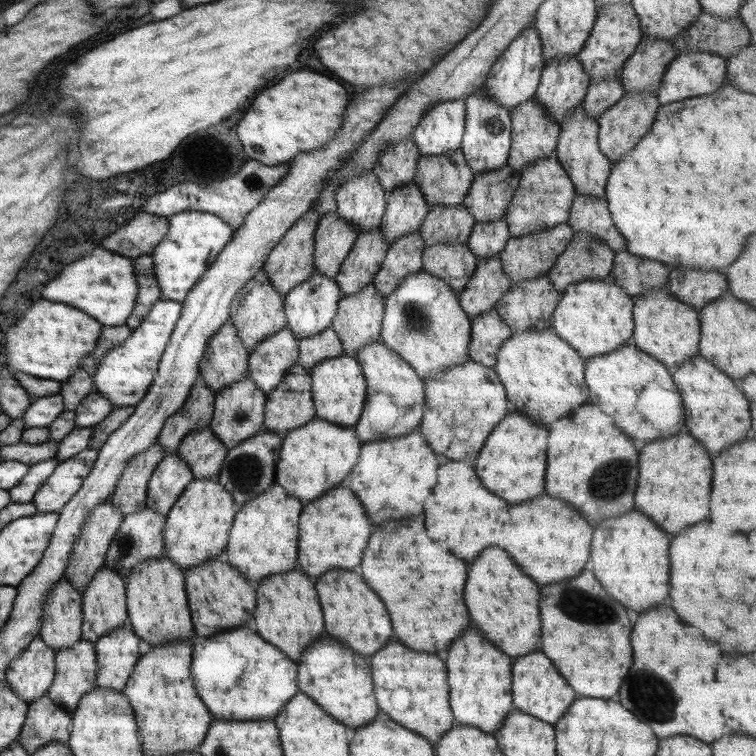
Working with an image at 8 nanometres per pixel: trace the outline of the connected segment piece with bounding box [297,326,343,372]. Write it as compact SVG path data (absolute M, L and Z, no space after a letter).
M329 326L309 338L301 338L298 343L297 365L305 371L311 372L315 363L323 359L343 355L343 345L337 337L337 333Z

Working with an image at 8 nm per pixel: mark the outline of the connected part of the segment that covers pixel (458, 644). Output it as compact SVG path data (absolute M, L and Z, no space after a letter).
M467 628L465 634L461 634L459 638L455 638L451 642L449 648L449 658L447 654L444 656L444 663L446 666L449 704L454 717L454 722L460 725L473 726L485 733L495 733L501 723L507 717L507 714L513 710L512 696L511 696L511 665L513 659L501 650L491 646L475 628Z

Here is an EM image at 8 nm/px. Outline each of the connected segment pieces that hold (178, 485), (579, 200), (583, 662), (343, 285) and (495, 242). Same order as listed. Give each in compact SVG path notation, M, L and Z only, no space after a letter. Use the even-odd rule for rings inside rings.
M177 452L163 454L147 483L146 509L153 510L161 516L167 515L191 479L193 473L189 465Z
M575 194L567 220L573 232L585 231L601 239L613 252L625 251L625 239L613 225L606 199L599 199L589 194Z
M585 568L579 576L567 578L555 584L539 588L539 618L541 618L541 652L551 660L565 682L577 692L577 696L607 700L617 694L623 676L631 666L629 632L631 622L621 604L617 604L599 586L590 570ZM589 628L605 630L609 652L595 652L583 644Z
M379 228L373 231L358 233L349 254L341 263L335 282L343 295L352 295L361 291L367 283L371 283L373 275L379 270L388 246L379 233Z
M501 215L499 220L493 222L474 223L465 245L477 257L477 261L483 261L483 259L498 255L509 237L505 215Z

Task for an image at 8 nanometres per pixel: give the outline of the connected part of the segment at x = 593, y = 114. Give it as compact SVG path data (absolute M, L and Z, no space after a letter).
M618 76L593 77L589 81L581 107L591 119L595 119L597 122L599 115L623 96L624 90Z

